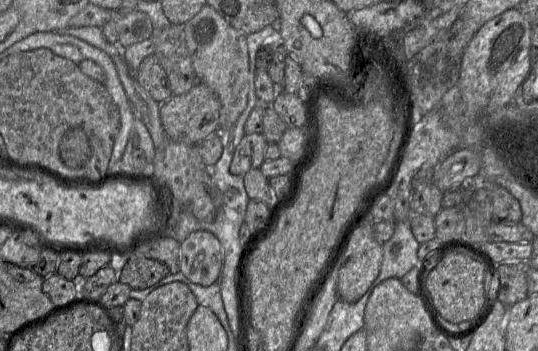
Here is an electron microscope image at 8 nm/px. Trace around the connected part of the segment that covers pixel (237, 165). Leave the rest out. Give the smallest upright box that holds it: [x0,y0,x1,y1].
[230,133,266,176]

